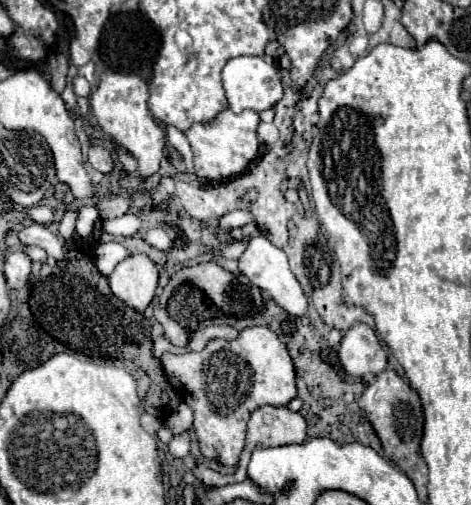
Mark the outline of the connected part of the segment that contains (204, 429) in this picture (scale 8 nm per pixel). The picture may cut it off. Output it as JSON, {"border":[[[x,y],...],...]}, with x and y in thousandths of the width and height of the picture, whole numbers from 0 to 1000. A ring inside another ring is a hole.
{"border":[[[565,646],[518,650],[510,665],[493,677],[484,673],[450,673],[425,697],[395,701],[361,701],[344,705],[344,729],[352,749],[361,752],[374,780],[412,812],[412,855],[425,879],[433,907],[463,911],[476,923],[501,923],[510,899],[522,883],[522,840],[539,808],[561,800],[603,804],[628,784],[628,729],[607,681]]]}

